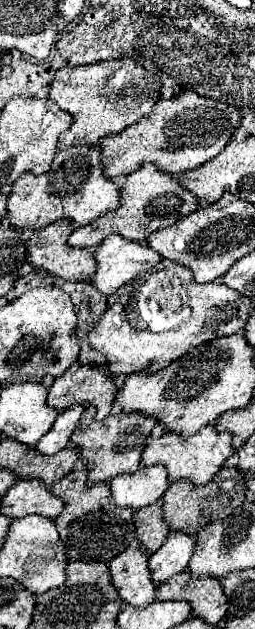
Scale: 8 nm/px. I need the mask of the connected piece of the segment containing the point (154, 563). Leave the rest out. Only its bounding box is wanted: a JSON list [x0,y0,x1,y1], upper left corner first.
[149,535,195,585]

